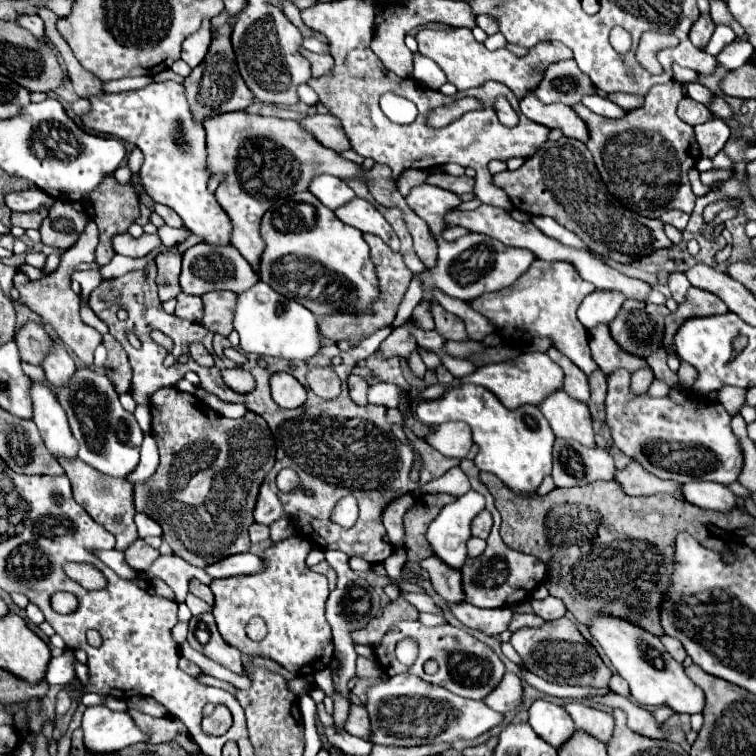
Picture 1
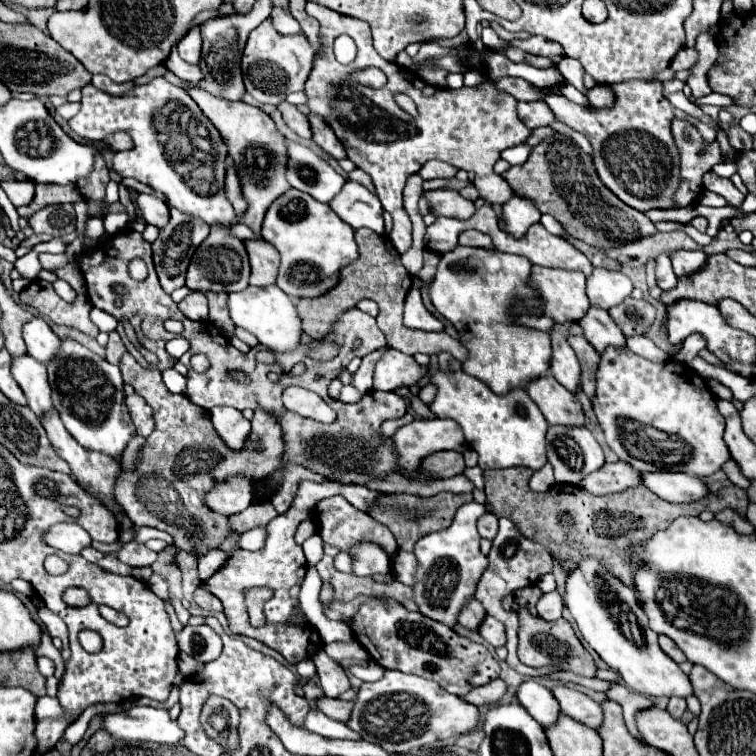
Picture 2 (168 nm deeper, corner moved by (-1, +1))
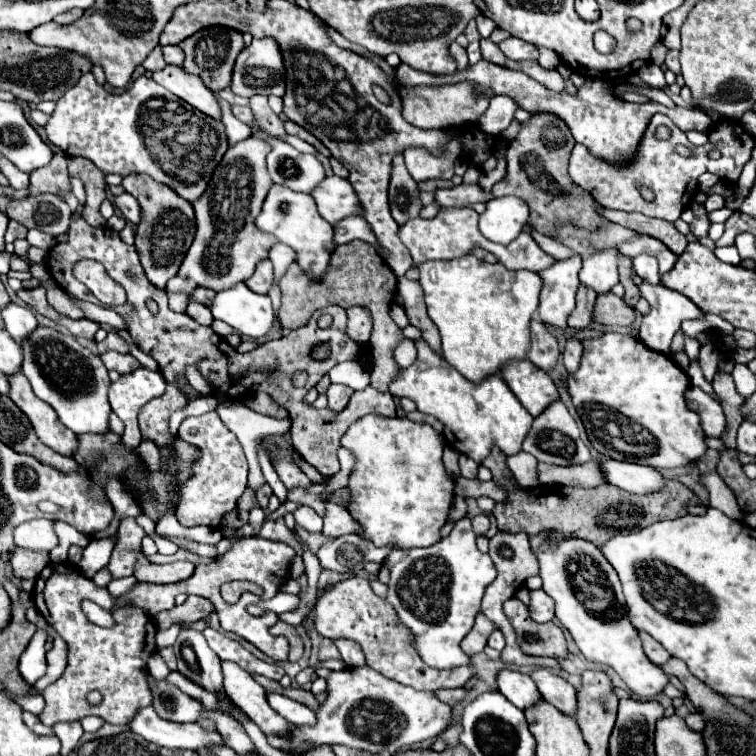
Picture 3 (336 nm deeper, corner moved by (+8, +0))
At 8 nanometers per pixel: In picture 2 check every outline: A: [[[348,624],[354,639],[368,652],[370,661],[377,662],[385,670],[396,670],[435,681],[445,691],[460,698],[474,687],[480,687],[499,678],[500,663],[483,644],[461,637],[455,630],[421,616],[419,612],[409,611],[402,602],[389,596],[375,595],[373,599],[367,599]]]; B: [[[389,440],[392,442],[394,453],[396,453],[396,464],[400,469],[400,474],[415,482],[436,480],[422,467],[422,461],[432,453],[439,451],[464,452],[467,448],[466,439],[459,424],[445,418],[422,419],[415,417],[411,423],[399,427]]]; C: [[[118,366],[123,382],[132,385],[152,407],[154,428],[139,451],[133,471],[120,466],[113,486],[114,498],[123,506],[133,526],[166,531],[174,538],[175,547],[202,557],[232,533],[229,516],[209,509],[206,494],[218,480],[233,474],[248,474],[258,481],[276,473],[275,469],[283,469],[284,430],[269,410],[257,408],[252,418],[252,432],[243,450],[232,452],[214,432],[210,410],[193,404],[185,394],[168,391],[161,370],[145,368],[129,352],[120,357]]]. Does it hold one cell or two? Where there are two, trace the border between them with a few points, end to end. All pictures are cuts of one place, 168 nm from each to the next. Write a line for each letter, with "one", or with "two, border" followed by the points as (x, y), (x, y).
A: one
B: one
C: one

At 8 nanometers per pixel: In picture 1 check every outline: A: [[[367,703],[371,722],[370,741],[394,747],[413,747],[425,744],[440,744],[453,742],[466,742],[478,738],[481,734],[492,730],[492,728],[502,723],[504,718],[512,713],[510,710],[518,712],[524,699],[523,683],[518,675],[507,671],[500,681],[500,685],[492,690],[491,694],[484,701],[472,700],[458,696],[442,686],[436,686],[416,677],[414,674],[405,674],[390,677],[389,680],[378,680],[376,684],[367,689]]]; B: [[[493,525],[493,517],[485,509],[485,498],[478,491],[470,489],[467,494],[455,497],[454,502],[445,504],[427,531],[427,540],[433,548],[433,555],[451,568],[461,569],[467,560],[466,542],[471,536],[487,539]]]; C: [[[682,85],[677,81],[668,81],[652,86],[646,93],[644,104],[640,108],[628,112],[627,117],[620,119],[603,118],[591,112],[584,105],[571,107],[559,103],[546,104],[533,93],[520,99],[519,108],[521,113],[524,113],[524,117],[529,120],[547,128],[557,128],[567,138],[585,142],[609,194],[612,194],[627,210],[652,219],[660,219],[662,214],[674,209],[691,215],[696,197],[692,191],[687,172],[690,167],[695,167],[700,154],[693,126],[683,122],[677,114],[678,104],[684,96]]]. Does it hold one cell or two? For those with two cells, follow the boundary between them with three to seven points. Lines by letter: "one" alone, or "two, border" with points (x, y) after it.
A: two, border (483, 703), (486, 703), (495, 711), (499, 711), (505, 716)
B: two, border (484, 509), (471, 520), (471, 535)
C: two, border (573, 107), (586, 122), (589, 130), (587, 143)

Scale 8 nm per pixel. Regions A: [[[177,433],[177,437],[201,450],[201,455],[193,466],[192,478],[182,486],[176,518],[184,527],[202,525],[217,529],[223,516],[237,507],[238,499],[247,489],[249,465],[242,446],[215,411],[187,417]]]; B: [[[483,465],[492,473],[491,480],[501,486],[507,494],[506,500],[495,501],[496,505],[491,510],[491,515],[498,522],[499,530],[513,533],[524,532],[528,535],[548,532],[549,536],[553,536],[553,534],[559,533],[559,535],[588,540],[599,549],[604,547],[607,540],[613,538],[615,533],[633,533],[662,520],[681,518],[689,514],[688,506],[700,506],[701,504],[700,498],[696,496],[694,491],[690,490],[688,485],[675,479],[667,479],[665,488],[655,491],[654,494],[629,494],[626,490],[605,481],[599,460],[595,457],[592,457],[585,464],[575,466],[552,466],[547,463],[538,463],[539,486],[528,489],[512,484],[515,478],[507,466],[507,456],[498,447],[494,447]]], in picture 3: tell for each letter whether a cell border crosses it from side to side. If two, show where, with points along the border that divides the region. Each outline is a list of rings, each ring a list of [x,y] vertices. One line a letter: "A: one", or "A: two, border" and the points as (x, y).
A: one
B: two, border (606, 482), (590, 488), (578, 488), (559, 484), (539, 485)

